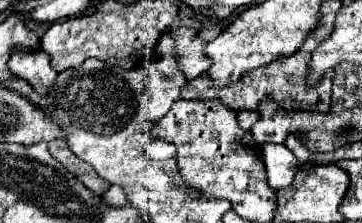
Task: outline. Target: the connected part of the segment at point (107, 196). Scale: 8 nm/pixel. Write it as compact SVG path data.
M112 185L112 187L102 195L102 199L104 199L104 203L114 205L114 207L122 207L122 205L128 203L128 199L126 199L126 195L124 195L124 189L118 187L118 185Z

